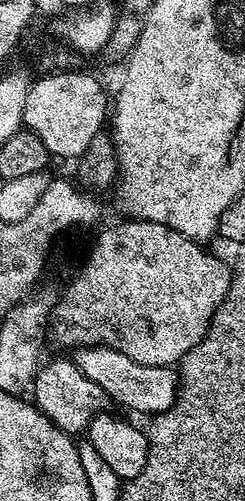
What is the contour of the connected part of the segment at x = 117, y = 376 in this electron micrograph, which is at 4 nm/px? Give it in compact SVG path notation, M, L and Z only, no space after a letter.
M86 345L75 350L76 366L90 379L90 383L98 383L102 387L105 398L117 401L136 413L155 415L165 413L176 402L178 392L178 373L167 365L143 365L122 351L114 351L108 345Z

